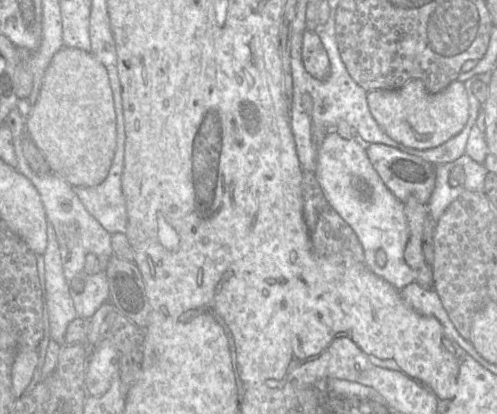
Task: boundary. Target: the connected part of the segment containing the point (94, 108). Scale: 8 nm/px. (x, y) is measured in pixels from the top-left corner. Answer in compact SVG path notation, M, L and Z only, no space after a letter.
M62 47L47 68L40 95L25 118L28 136L44 155L51 172L73 187L93 187L107 177L116 150L117 117L105 66L90 52Z

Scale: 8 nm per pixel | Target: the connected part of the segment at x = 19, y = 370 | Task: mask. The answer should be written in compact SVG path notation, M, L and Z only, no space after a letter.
M21 346L17 350L11 368L12 392L20 398L27 390L38 363L38 348Z

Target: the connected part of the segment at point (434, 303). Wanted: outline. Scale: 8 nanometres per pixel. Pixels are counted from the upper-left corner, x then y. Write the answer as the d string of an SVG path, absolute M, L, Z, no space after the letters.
M413 282L398 291L402 300L412 310L420 315L435 318L442 326L446 336L465 350L460 339L466 339L461 337L456 331L433 286L424 288L420 284Z

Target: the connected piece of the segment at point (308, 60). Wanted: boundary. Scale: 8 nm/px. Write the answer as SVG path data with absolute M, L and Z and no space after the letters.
M306 30L303 33L301 58L305 70L318 80L325 80L331 72L327 52L317 32Z

